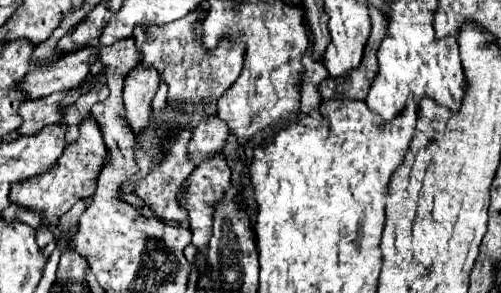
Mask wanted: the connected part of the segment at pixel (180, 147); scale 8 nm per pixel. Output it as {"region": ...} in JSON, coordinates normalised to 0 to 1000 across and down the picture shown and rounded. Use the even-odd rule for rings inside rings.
{"region":[[[381,437],[349,444],[349,451],[337,444],[337,457],[341,457],[345,478],[329,491],[329,519],[333,519],[333,526],[329,526],[325,553],[321,553],[317,567],[309,567],[305,587],[301,587],[293,608],[285,608],[285,614],[273,621],[269,655],[309,717],[313,737],[333,744],[333,751],[353,751],[353,758],[361,758],[361,751],[373,751],[377,730],[369,730],[369,724],[357,710],[349,662],[353,662],[357,635],[365,628],[365,614],[369,614],[369,608],[385,587],[385,573],[389,573],[389,567],[377,553],[377,539],[373,539],[373,491],[377,491],[377,471],[381,471]]]}

